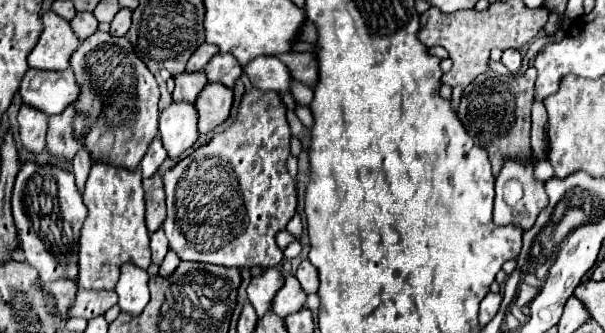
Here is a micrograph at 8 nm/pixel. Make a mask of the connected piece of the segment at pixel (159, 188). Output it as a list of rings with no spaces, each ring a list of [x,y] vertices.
[[[155,173],[149,179],[143,179],[143,189],[145,189],[145,203],[147,203],[147,229],[153,233],[161,227],[165,219],[165,193],[163,193],[163,179],[159,173]]]

